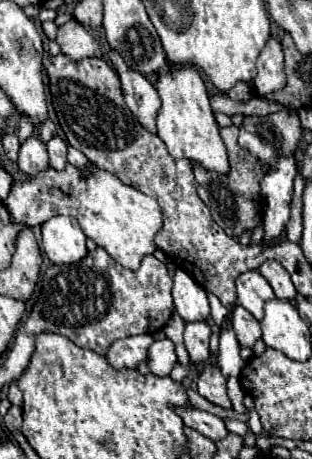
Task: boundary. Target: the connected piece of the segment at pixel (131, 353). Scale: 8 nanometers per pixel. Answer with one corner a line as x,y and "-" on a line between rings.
134,335
114,341
106,353
106,359
114,369
136,369
140,363
148,361
148,347
152,341
152,335

